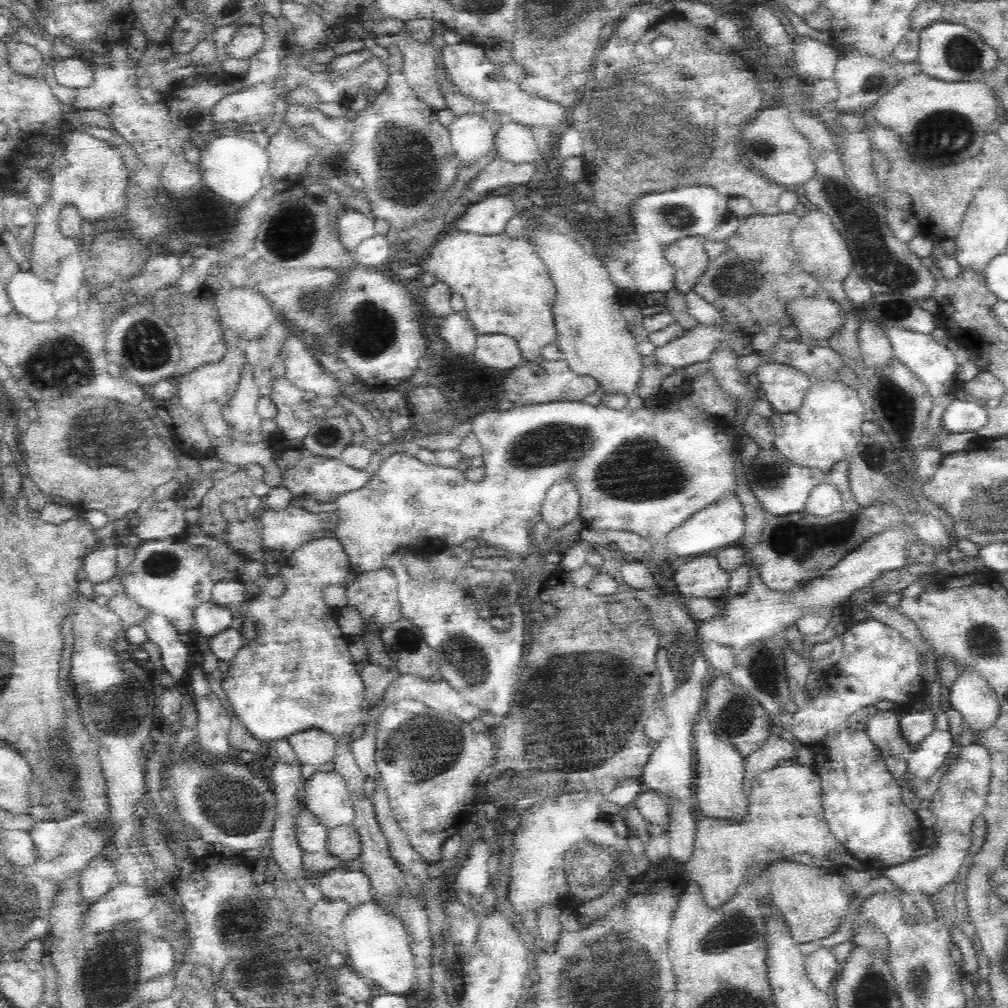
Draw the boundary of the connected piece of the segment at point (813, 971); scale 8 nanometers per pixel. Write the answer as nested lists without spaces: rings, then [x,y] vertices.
[[[818,948],[814,954],[808,954],[804,958],[804,968],[808,978],[812,980],[812,984],[826,992],[830,988],[830,984],[838,978],[840,974],[840,964],[836,962],[836,954],[830,948]]]

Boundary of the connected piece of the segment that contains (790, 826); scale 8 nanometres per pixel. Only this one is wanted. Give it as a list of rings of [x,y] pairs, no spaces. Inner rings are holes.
[[[782,760],[776,768],[762,772],[754,778],[750,792],[748,816],[740,822],[724,822],[712,818],[698,818],[698,832],[694,840],[694,852],[686,862],[690,882],[698,884],[706,906],[718,910],[738,892],[740,884],[748,880],[748,868],[760,862],[762,870],[772,862],[786,860],[792,854],[812,854],[814,860],[822,856],[834,856],[838,862],[846,862],[846,848],[838,844],[826,826],[820,804],[820,776],[806,764],[794,764],[794,760]]]

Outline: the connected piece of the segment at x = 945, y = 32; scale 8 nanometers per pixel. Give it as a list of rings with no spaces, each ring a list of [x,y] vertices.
[[[940,20],[920,32],[920,52],[916,62],[920,64],[920,70],[924,74],[934,76],[936,80],[974,82],[974,80],[988,78],[998,68],[1000,58],[998,58],[998,52],[990,48],[978,32],[966,28],[964,24],[952,24],[952,22]]]

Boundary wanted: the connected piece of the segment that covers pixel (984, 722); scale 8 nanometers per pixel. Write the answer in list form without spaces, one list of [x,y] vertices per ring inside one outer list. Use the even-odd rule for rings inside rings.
[[[968,668],[958,670],[958,680],[950,688],[950,704],[962,714],[964,726],[970,726],[972,734],[994,726],[1002,710],[994,688]]]

